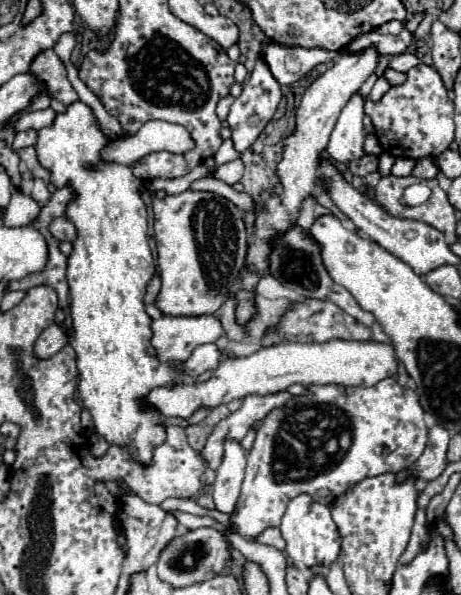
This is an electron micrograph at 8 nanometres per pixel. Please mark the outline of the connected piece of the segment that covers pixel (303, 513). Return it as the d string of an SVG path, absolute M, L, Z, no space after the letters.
M299 495L289 503L279 529L283 533L283 539L287 541L285 551L291 557L293 565L297 565L297 567L301 567L301 565L303 567L331 565L339 557L341 537L335 527L335 521L331 519L331 511L327 505L313 501L309 495Z

